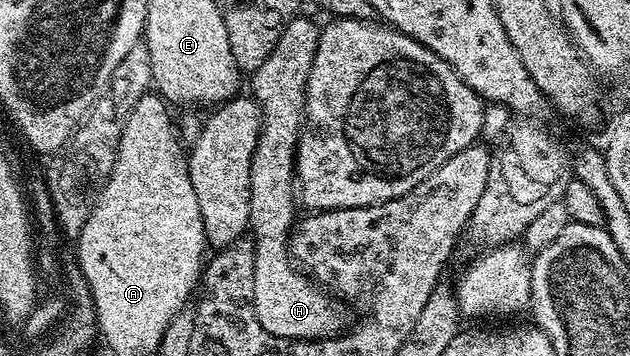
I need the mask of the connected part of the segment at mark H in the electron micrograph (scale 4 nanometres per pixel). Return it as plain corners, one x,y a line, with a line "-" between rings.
295,17
287,23
284,33
280,33
280,41
276,41
276,49
252,72
254,92
252,98
258,104
262,114
262,124
258,130
256,149
252,153
250,166
250,226
254,245
254,312
260,325
268,333
285,339
327,339
337,337
347,330
346,315
337,298
331,297
318,283
311,281
296,266
291,256
288,240
296,223
294,203
296,207
296,172
294,155
298,152
298,136
302,134
306,113
306,86
308,73
312,69
312,61
316,57
319,24
310,19

